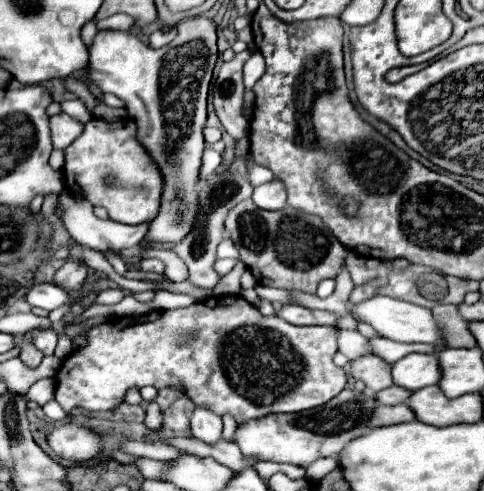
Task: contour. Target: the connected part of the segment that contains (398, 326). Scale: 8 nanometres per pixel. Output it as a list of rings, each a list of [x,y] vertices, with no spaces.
[[[374,296],[374,298],[358,302],[358,304],[346,302],[346,308],[348,308],[348,312],[354,314],[354,318],[358,322],[370,324],[384,338],[390,338],[396,342],[428,342],[428,344],[436,344],[438,340],[442,340],[442,334],[434,324],[432,312],[426,308],[420,308],[416,304],[388,298],[388,296]]]

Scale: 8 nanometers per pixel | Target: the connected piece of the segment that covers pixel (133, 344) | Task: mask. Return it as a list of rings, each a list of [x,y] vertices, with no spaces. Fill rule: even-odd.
[[[216,296],[190,308],[158,310],[142,318],[122,316],[122,322],[110,320],[90,328],[88,342],[90,344],[84,346],[86,350],[74,350],[56,372],[56,402],[64,412],[70,412],[72,408],[110,412],[124,402],[130,388],[140,390],[144,386],[153,386],[158,390],[176,388],[194,404],[202,404],[218,416],[232,414],[240,424],[274,412],[302,412],[322,406],[346,386],[346,372],[332,362],[332,356],[338,350],[332,326],[294,326],[278,316],[266,318],[240,296]],[[190,330],[196,330],[198,338],[192,344],[182,344]]]

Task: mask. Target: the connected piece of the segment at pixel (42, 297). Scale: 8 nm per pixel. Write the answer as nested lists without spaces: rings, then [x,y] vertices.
[[[38,284],[34,286],[28,294],[28,304],[30,306],[38,306],[38,308],[50,308],[56,310],[64,304],[72,304],[72,296],[70,292],[54,286],[54,284]]]

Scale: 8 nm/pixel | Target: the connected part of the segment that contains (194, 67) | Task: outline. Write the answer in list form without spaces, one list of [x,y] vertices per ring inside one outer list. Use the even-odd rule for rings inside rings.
[[[204,16],[182,20],[178,36],[158,50],[142,44],[130,32],[98,32],[90,52],[90,78],[102,90],[126,102],[128,116],[136,122],[136,140],[152,154],[160,168],[164,188],[158,216],[150,222],[144,242],[176,246],[198,220],[198,184],[204,152],[202,128],[212,70],[218,60],[216,22]]]

